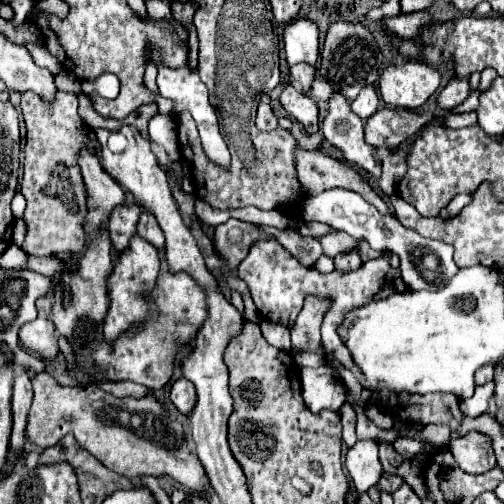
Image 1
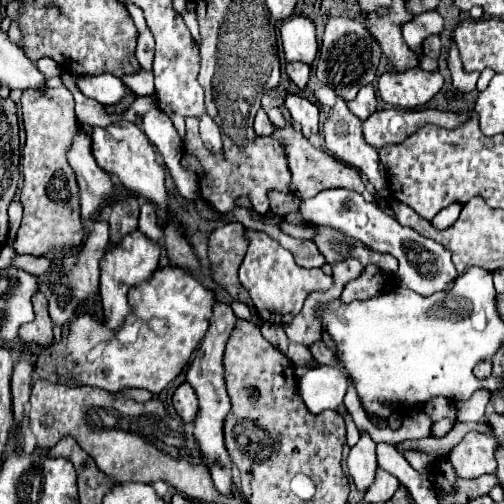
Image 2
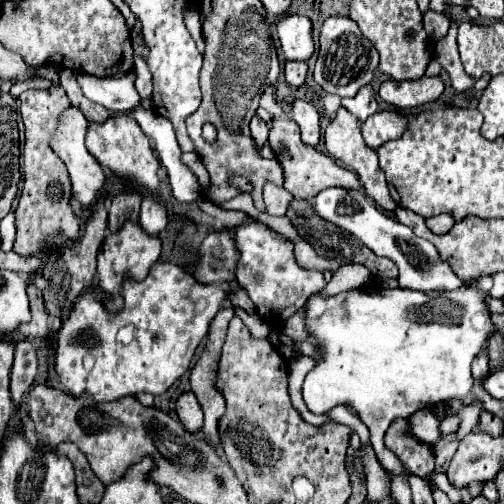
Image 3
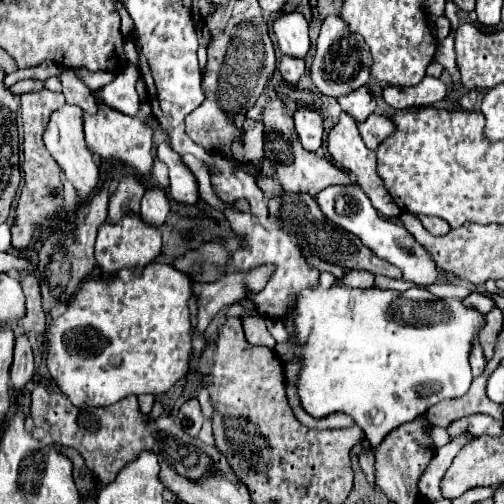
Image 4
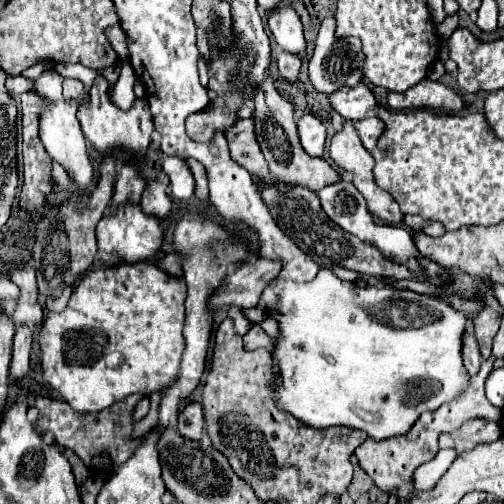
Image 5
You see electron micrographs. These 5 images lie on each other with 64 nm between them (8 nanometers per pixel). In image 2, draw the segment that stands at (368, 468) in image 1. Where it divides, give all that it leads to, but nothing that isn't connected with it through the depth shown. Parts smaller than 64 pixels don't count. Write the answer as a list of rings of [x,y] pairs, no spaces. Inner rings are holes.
[[[362,434],[348,454],[348,470],[358,490],[364,492],[372,484],[376,466],[376,442],[368,434]]]

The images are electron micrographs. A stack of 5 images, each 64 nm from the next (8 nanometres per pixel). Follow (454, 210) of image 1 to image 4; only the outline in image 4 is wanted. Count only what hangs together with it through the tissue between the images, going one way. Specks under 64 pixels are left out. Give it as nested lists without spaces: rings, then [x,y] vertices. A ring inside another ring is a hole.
[[[418,216],[418,220],[424,224],[424,228],[434,234],[434,236],[444,236],[450,232],[448,228],[448,222],[440,220],[440,218],[432,218],[432,216]]]

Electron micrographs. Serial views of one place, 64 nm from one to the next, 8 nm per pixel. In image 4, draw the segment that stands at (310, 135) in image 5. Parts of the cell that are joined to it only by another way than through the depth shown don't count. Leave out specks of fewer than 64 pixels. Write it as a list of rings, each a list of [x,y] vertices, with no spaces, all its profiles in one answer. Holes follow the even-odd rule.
[[[298,108],[294,114],[294,122],[296,122],[296,132],[300,136],[302,146],[308,152],[316,152],[322,146],[322,138],[324,138],[322,118],[308,108]]]

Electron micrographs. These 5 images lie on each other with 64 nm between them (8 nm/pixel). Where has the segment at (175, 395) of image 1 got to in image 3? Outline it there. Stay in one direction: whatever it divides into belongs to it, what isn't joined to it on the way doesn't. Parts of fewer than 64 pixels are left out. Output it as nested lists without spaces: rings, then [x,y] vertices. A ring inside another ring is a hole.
[[[186,392],[180,396],[180,400],[176,402],[176,414],[188,432],[196,434],[202,430],[204,414],[202,414],[202,408],[200,408],[194,392]]]

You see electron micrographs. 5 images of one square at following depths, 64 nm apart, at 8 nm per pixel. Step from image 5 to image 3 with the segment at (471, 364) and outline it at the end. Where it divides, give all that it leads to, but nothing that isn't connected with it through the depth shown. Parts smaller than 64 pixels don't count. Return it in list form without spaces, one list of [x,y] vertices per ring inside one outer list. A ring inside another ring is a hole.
[[[482,350],[482,352],[476,356],[476,360],[472,362],[472,376],[474,376],[474,378],[482,378],[482,376],[486,376],[486,372],[488,372],[488,356],[486,356],[486,352]]]

